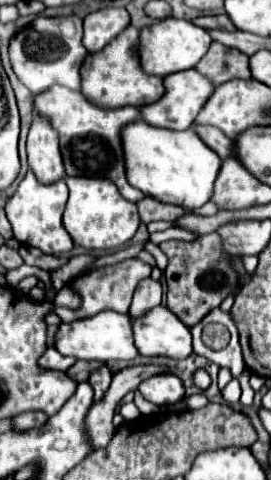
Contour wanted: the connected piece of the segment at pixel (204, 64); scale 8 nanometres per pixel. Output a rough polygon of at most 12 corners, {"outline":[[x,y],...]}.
{"outline":[[212,42],[196,70],[218,84],[252,76],[244,52]]}

